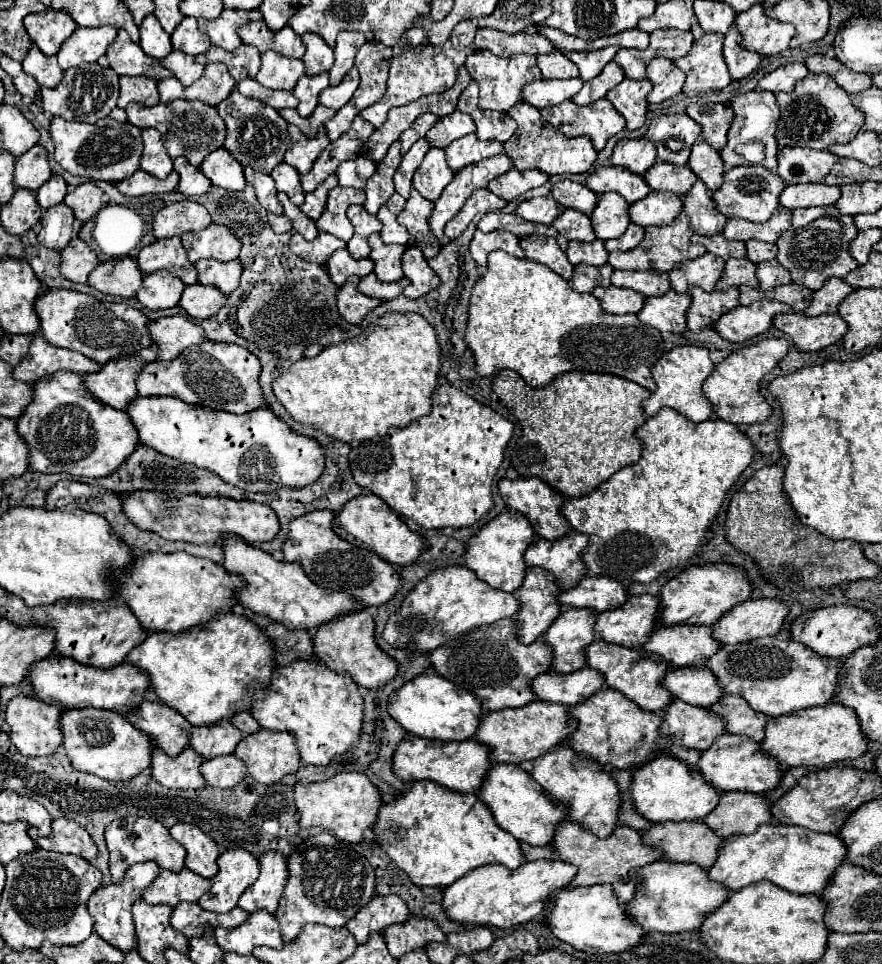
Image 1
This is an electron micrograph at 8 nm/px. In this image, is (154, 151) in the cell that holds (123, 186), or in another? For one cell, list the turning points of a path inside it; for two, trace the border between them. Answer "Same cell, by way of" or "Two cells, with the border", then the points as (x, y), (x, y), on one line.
Two cells, with the border (140, 168), (153, 175), (153, 177), (157, 177), (157, 179), (165, 179), (174, 170)

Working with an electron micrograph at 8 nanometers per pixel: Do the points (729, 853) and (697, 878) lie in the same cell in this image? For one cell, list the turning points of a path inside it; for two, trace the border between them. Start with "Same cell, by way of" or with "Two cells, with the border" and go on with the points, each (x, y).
Two cells, with the border (708, 869), (708, 878), (711, 881), (716, 881), (717, 883), (724, 885), (724, 888), (729, 889), (731, 893)

